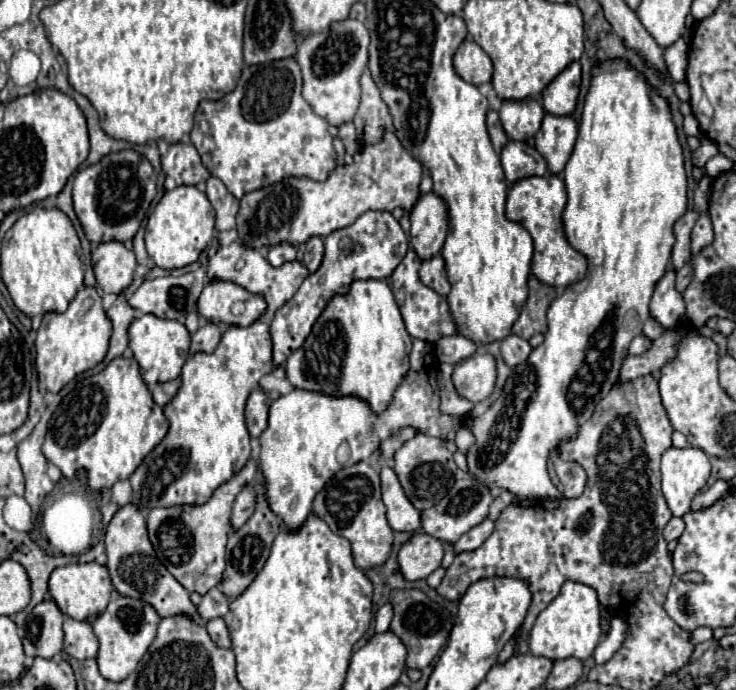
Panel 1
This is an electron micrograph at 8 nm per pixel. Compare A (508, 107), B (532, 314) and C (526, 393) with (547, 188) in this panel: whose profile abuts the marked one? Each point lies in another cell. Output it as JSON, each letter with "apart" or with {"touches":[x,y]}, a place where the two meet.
{"A":"apart","B":{"touches":[545,283]},"C":{"touches":[568,240]}}

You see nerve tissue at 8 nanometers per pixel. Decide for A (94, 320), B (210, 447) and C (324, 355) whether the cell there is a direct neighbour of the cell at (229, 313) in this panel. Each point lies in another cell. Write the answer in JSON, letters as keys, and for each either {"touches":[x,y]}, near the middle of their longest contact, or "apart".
{"A":"apart","B":{"touches":[245,325]},"C":"apart"}

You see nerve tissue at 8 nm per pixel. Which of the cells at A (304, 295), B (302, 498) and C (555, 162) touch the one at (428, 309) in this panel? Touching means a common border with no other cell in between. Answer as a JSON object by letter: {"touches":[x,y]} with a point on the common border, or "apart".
{"A":{"touches":[398,264]},"B":{"touches":[423,339]},"C":"apart"}

